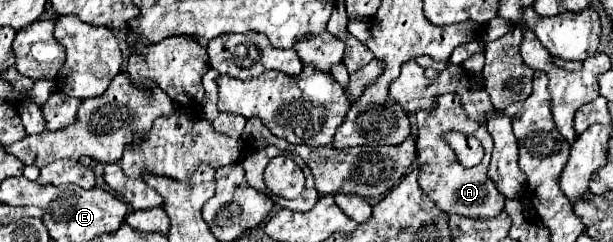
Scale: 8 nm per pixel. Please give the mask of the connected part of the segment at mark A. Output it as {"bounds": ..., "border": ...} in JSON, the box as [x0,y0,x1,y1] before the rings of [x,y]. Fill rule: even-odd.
{"bounds":[417,95,505,217],"border":[[[437,95],[435,103],[429,111],[417,111],[417,125],[419,125],[419,139],[417,139],[417,165],[419,165],[419,185],[429,195],[429,199],[445,213],[457,213],[463,217],[493,217],[501,213],[505,207],[505,197],[497,191],[493,181],[487,177],[487,167],[491,160],[493,139],[489,131],[479,121],[467,117],[461,99],[457,95]],[[447,131],[461,131],[465,135],[473,135],[481,141],[485,149],[485,157],[479,165],[465,169],[457,161],[455,153],[445,145],[443,133]]]}

